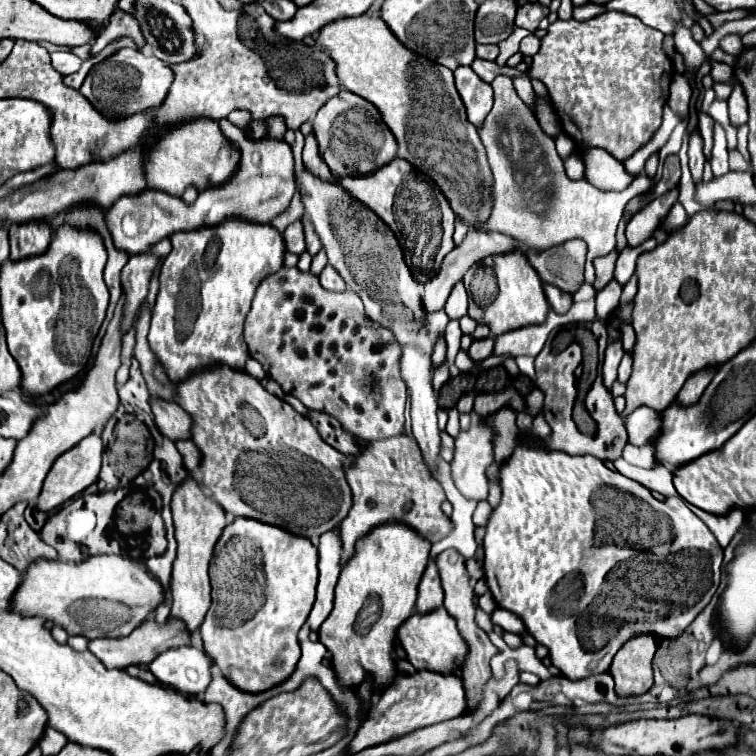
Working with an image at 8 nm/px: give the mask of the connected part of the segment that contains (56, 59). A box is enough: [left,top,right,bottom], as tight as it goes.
[50,51,82,75]

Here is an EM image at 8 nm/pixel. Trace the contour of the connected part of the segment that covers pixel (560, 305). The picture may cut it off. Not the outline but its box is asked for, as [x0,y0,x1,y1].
[544,283,574,313]

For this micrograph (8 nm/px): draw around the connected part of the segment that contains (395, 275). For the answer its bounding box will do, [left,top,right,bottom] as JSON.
[296,171,440,473]

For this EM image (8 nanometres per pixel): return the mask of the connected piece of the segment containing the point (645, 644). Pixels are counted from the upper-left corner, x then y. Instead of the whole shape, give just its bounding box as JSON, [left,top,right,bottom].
[610,633,656,697]

